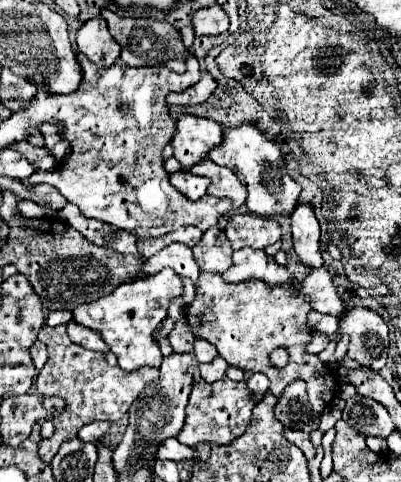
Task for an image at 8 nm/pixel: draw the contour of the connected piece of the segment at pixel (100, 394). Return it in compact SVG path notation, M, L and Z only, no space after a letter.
M43 326L39 330L39 340L49 350L49 360L43 366L41 374L35 380L35 386L41 396L61 396L67 400L67 408L53 418L55 434L39 444L39 456L43 462L51 462L55 452L63 442L77 436L79 428L93 422L93 420L109 420L115 422L123 414L127 414L133 400L139 392L159 380L159 370L155 368L137 368L133 372L123 372L119 366L109 366L105 354L91 352L83 346L77 346L67 336L67 326Z

